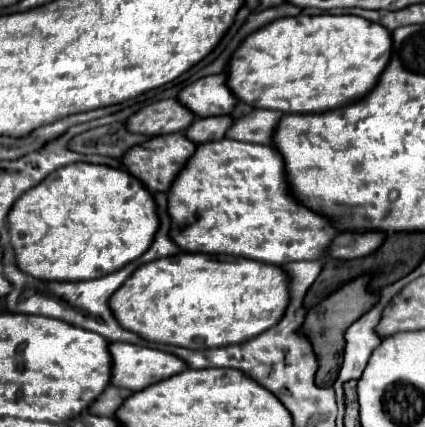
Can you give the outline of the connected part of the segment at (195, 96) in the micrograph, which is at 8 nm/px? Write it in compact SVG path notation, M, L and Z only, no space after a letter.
M208 75L180 91L178 101L198 117L228 115L236 107L236 97L228 87L228 75Z

